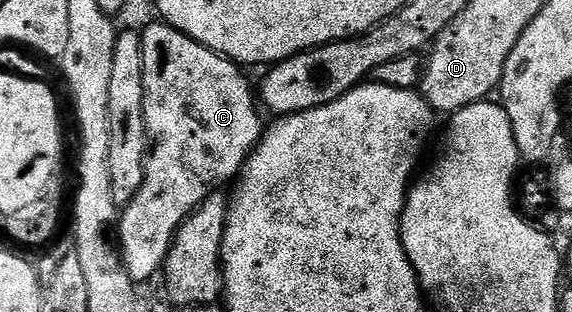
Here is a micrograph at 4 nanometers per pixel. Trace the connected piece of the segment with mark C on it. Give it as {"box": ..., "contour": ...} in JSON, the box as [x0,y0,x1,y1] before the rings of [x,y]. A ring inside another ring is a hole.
{"box":[116,20,264,283],"contour":[[[155,20],[147,30],[141,31],[144,56],[144,116],[149,150],[146,175],[140,192],[121,211],[116,234],[120,239],[120,253],[126,270],[135,283],[146,282],[161,271],[174,237],[183,222],[197,210],[198,205],[212,193],[221,191],[222,185],[233,183],[241,174],[254,145],[262,139],[264,121],[258,115],[256,90],[250,87],[239,63],[222,57],[207,46],[201,46],[174,26]]]}

